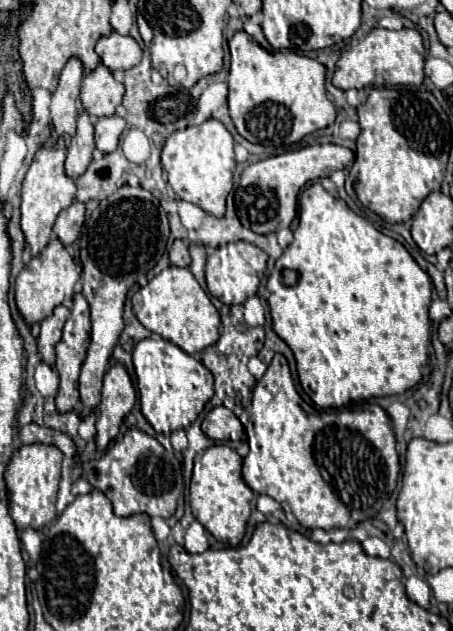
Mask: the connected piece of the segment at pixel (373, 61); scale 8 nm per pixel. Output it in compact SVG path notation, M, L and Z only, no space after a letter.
M375 27L365 39L361 39L355 47L347 49L339 61L337 71L333 75L333 85L339 89L363 89L363 87L391 87L391 85L421 85L425 79L423 63L425 63L425 47L423 37L417 29L401 29L389 31Z

